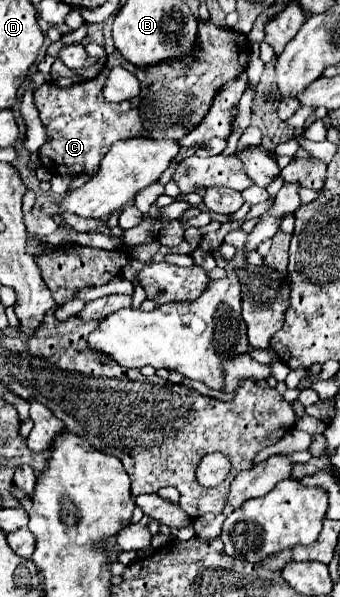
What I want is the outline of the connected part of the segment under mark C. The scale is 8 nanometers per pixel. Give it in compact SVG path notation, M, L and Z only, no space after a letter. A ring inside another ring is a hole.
M213 23L199 25L199 49L205 57L197 63L185 59L171 65L157 65L147 71L139 69L137 79L141 83L141 93L121 103L107 103L103 99L103 83L109 75L107 67L103 67L95 79L71 87L59 87L55 83L37 87L33 91L35 107L47 133L47 141L39 149L41 167L61 177L97 173L101 159L115 141L131 137L183 139L201 123L221 85L247 69L251 51L245 35L231 29L217 29Z

